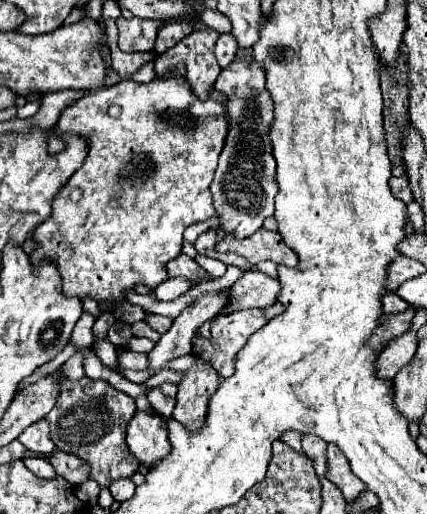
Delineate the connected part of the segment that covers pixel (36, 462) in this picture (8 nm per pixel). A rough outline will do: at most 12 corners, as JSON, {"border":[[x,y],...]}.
{"border":[[28,457],[26,465],[40,479],[54,479],[54,467],[44,457]]}

